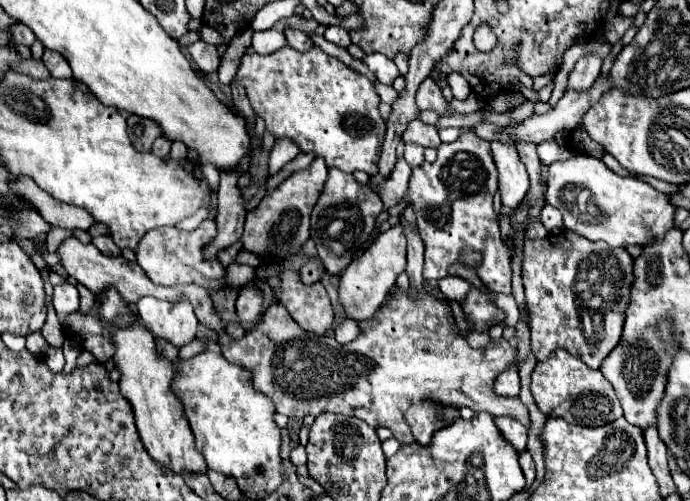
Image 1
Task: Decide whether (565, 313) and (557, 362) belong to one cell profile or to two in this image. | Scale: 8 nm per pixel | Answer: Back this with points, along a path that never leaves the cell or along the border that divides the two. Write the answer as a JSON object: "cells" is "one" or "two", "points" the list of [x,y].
{"cells":"two","points":[[537,362],[544,362],[555,350],[566,350],[570,355],[588,365],[590,369],[599,370]]}

